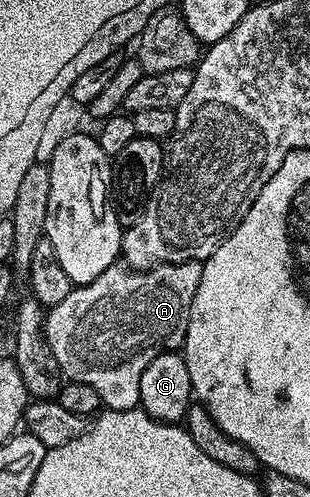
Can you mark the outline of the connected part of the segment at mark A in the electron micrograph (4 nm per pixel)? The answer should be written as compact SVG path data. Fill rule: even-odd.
M176 262L150 270L130 270L124 264L109 266L97 279L85 286L74 285L73 291L47 310L45 334L58 361L58 368L68 381L88 384L99 392L106 410L136 410L141 405L139 380L147 364L168 350L180 351L185 344L191 304L203 276L199 262Z

